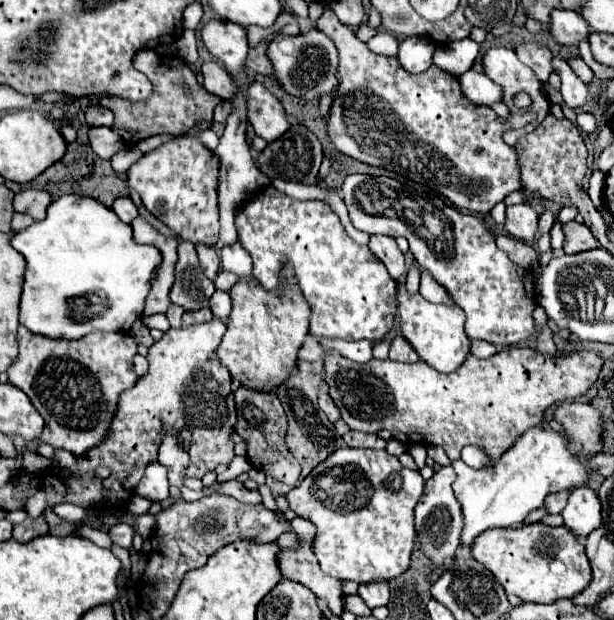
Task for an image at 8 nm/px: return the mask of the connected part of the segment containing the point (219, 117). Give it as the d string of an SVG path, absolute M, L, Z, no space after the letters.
M221 101L221 103L217 103L217 107L215 107L213 119L217 122L225 123L231 111L233 111L233 103L231 103L231 101Z

